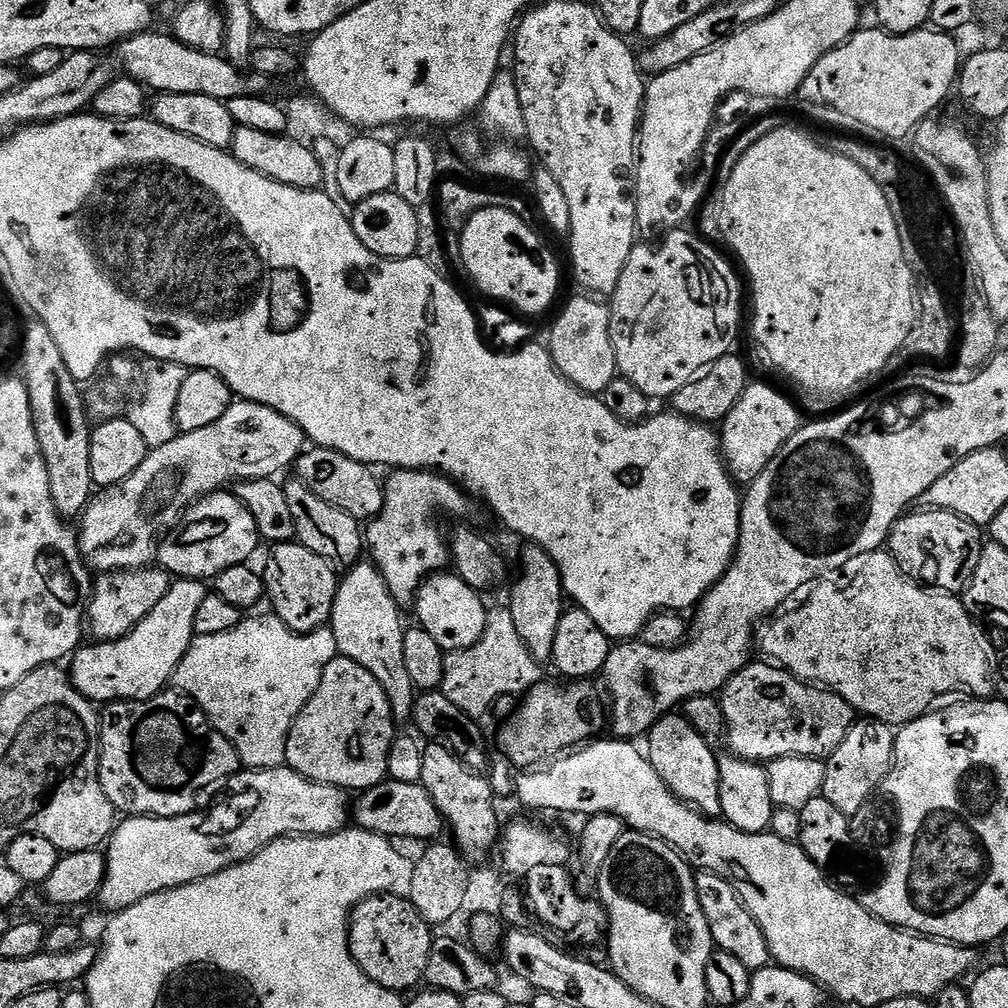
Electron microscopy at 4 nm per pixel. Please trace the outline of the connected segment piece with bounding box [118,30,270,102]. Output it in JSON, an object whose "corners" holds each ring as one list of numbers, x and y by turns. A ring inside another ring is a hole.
{"corners":[[156,31,140,32,137,36,130,37,129,40,121,40,118,45,120,64,124,67,121,69,139,84,144,85,145,89,152,91,153,88,153,93,156,94,206,94,206,98,214,98,225,102,243,96,264,96,267,93,266,90,270,80,269,77,263,76,261,72,251,70,243,72,238,65,223,60,223,55,194,50,183,44,181,40,177,40,175,36,167,31,164,31,165,33]]}

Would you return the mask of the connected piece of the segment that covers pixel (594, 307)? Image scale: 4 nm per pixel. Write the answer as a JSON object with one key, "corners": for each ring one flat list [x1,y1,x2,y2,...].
{"corners":[[588,294,576,296,560,312,552,324,552,333,546,339,548,353,557,372,565,376,575,388,585,394,602,394,610,382,617,379,614,346,610,342,612,309,603,299]]}

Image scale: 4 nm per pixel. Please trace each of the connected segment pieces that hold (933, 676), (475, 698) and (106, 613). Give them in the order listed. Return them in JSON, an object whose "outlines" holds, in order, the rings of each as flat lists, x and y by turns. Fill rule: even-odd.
{"outlines":[[[881,550,870,554,858,554,858,558,850,558,850,562,846,562,846,566,842,566,838,574,831,578,821,579,812,590,808,601,801,608,796,608,793,612,786,613,785,616,777,615,763,625,765,628,761,632,759,629,759,651,761,648,768,655,765,657,771,658,785,672,791,672,799,680,823,686,830,692,837,692,861,717,880,720,883,724,903,726,910,723,911,720,916,720,919,716,933,711,934,705,937,703,935,700,939,696,948,696,951,692,961,692,959,694,961,697,977,700,986,700,996,696,998,664,995,659,992,661,992,644,988,641,987,634,978,625,972,624,973,613,966,610,963,599,956,594,933,590,931,587,905,576,903,570,894,562,891,552]],[[500,606,496,609,493,607,489,611,486,630,482,634,482,638,478,638,478,642,474,642,474,646,470,646,466,650,449,652,445,655,444,677,439,691,444,692,446,698,450,698,450,702,454,702,454,706,458,706,458,710,477,718,484,718,484,715,491,710,495,700,500,700,503,696,517,695,516,697,519,697,530,691,535,684,541,683,540,668,542,668,541,661,533,658,530,650,526,650,526,642,522,642,521,636,518,635,518,629,514,627,514,618,508,607]],[[159,566,123,568,117,572,99,573,95,577,92,599,88,601,86,609,86,624,90,629,91,639,103,642,130,634,130,630,134,630,134,626,138,626,138,622,142,622,142,618,146,618,146,614,150,614,150,610,154,610,154,606,158,606,162,598,166,598,173,583,172,573,165,572]]]}

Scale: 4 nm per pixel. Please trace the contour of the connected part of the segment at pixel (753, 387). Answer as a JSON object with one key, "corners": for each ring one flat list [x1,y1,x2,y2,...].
{"corners":[[749,383,734,410,730,410,718,428,720,451,737,485,747,486,755,482,758,474,770,466,778,450,801,426,799,410,778,389,768,384]]}

